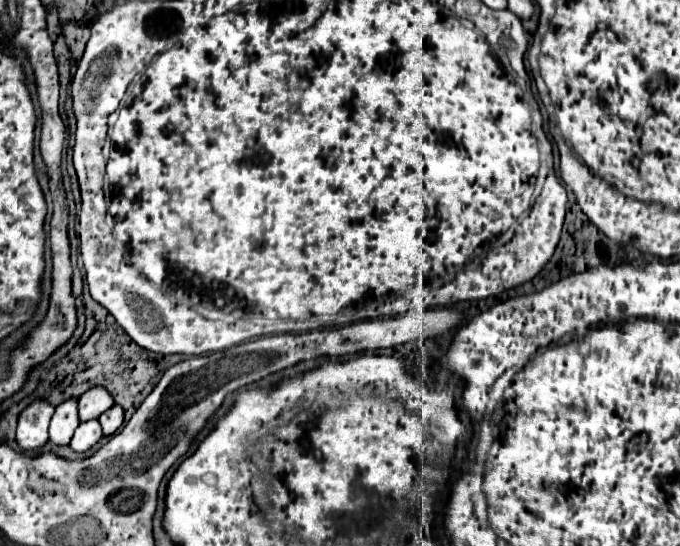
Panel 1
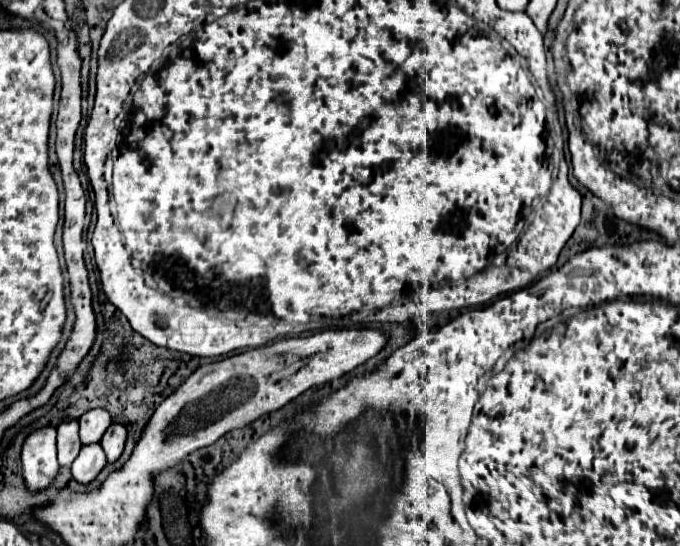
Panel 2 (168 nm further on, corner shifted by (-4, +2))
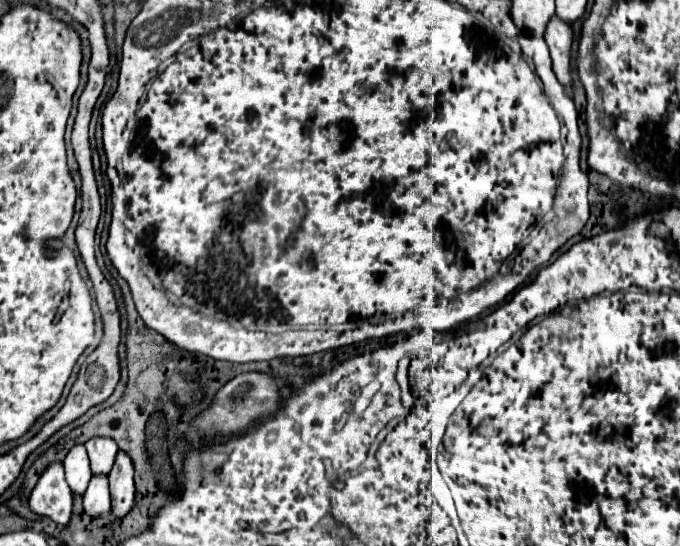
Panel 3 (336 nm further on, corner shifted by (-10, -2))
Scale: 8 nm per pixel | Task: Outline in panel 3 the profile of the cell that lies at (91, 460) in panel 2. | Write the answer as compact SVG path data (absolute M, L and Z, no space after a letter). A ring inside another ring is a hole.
M92 475L86 491L84 491L84 511L88 515L104 515L110 511L110 493L108 493L108 477Z

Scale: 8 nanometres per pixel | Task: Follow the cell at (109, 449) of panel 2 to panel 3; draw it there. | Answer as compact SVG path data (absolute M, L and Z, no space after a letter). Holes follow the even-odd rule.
M126 451L116 453L116 463L110 471L110 497L112 497L112 513L116 517L124 517L134 503L134 465Z

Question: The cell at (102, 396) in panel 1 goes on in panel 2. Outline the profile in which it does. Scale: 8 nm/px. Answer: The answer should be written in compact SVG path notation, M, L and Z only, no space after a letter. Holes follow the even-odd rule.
M92 409L80 417L80 441L82 445L92 445L102 439L110 427L112 417L106 409Z

